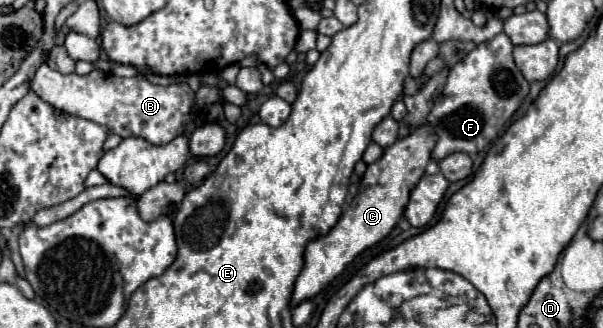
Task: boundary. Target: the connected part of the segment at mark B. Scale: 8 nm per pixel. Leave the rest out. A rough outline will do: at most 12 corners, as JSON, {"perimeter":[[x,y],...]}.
{"perimeter":[[42,63],[32,91],[56,109],[154,145],[194,131],[194,93]]}

